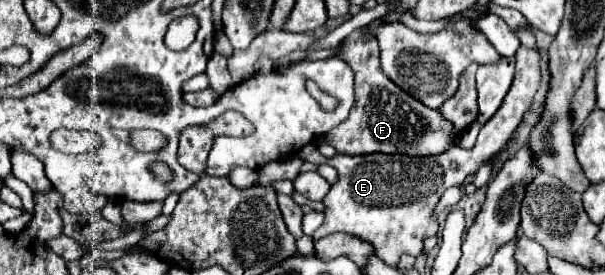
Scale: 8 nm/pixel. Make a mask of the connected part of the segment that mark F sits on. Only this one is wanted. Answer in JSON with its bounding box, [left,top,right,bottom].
[322,18,454,156]

